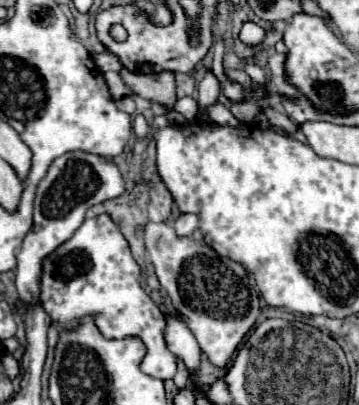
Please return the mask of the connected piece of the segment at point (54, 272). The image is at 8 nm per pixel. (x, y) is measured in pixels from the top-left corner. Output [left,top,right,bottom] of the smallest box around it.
[40,214,176,380]

